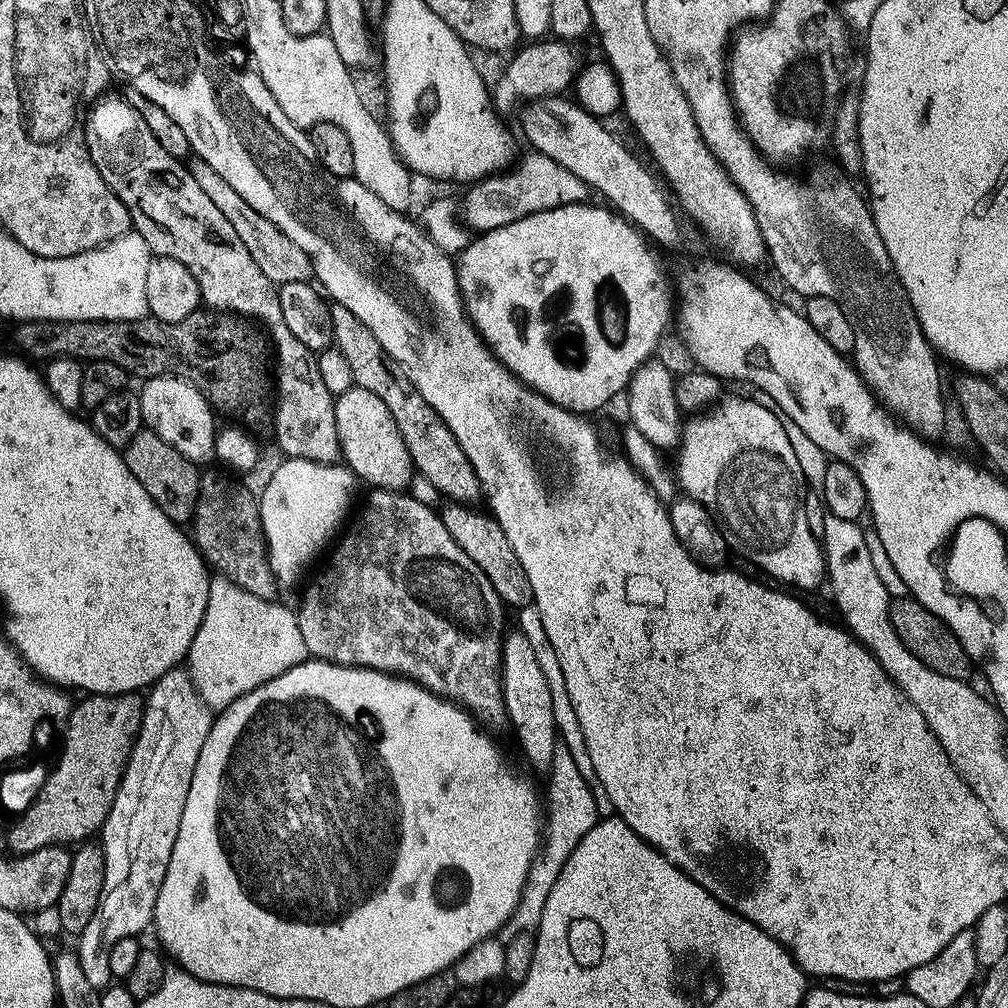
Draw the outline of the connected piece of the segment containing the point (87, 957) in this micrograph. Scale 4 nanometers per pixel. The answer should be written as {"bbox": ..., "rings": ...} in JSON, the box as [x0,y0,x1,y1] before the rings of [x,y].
{"bbox":[74,667,213,990],"rings":[[[183,667],[162,674],[147,689],[142,726],[132,744],[110,814],[106,814],[106,822],[98,833],[105,858],[101,900],[74,945],[86,979],[98,990],[113,983],[110,950],[114,950],[114,942],[122,942],[127,936],[139,937],[140,931],[152,924],[158,890],[170,866],[178,826],[182,826],[182,810],[186,810],[194,766],[198,766],[198,754],[202,754],[202,742],[210,734],[213,719],[213,713],[202,702]]]}

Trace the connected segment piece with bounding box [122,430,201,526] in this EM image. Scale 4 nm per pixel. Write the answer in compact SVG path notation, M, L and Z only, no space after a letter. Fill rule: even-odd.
M141 430L128 447L123 449L122 455L130 474L142 482L142 486L154 498L154 502L168 517L177 524L184 526L196 515L196 501L200 499L201 473L197 465L188 460L178 450L174 450L158 434Z

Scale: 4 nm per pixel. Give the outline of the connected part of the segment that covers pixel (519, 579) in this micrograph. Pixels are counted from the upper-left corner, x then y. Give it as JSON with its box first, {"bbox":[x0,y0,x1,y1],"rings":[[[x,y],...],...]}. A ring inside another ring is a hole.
{"bbox":[442,503,533,608],"rings":[[[453,503],[448,507],[452,508],[443,509],[442,512],[444,525],[450,530],[454,542],[458,542],[458,546],[462,546],[462,550],[466,550],[466,554],[470,554],[470,558],[474,558],[474,562],[480,567],[482,574],[486,574],[486,578],[490,578],[494,590],[500,595],[505,605],[512,607],[513,604],[516,608],[522,607],[523,604],[531,605],[533,598],[530,582],[518,562],[518,554],[514,554],[499,522],[491,515],[483,516],[482,513],[475,512],[472,506],[465,506],[463,503]]]}

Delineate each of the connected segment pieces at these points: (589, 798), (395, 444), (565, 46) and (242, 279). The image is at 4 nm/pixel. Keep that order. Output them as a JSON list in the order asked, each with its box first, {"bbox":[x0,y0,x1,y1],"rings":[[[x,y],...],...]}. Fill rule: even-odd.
[{"bbox":[498,740,600,945],"rings":[[[559,740],[554,746],[548,778],[548,800],[546,796],[546,821],[542,847],[537,851],[534,862],[531,863],[523,892],[518,898],[518,906],[514,906],[510,918],[500,927],[498,939],[503,945],[510,943],[519,935],[531,933],[537,929],[546,899],[560,872],[562,872],[566,860],[568,860],[574,848],[578,846],[578,842],[590,832],[600,819],[595,798],[590,792],[588,784],[582,778],[582,774],[579,773],[570,750],[567,749],[565,743]]]},{"bbox":[333,386,412,491],"rings":[[[353,386],[337,395],[333,408],[343,461],[357,479],[363,483],[365,481],[372,488],[388,491],[405,489],[411,481],[410,474],[412,475],[409,451],[382,398],[370,390]]]},{"bbox":[490,38,578,114],"rings":[[[540,38],[535,42],[525,43],[511,57],[513,60],[505,66],[496,88],[494,84],[491,89],[490,100],[497,113],[505,114],[504,112],[510,111],[520,99],[524,99],[524,102],[531,102],[541,97],[567,93],[573,87],[578,75],[576,52],[572,48],[575,47],[571,43],[555,38]]]},{"bbox":[84,94,288,348],"rings":[[[116,94],[116,96],[104,96],[96,105],[91,105],[90,111],[86,116],[86,127],[84,130],[84,140],[88,143],[88,153],[92,157],[94,166],[101,172],[102,178],[106,182],[106,186],[113,191],[113,193],[120,199],[128,208],[129,218],[131,220],[131,227],[139,232],[141,238],[148,243],[148,249],[153,256],[169,256],[178,262],[182,262],[182,266],[186,266],[190,270],[190,274],[195,278],[200,291],[200,299],[205,305],[209,304],[212,308],[221,308],[222,311],[235,314],[237,317],[245,318],[244,316],[253,316],[256,320],[264,320],[264,324],[268,327],[268,332],[272,335],[271,343],[274,348],[284,348],[284,327],[288,325],[288,321],[284,319],[284,308],[282,307],[282,300],[276,297],[278,292],[277,285],[270,282],[270,278],[266,278],[266,274],[262,274],[262,270],[258,270],[258,262],[254,262],[254,258],[250,258],[250,250],[242,242],[240,237],[239,227],[219,208],[218,205],[212,201],[212,196],[183,168],[181,161],[171,156],[166,149],[159,144],[158,138],[151,133],[149,126],[143,121],[142,116],[138,110],[134,108],[124,99],[123,95]]]}]

